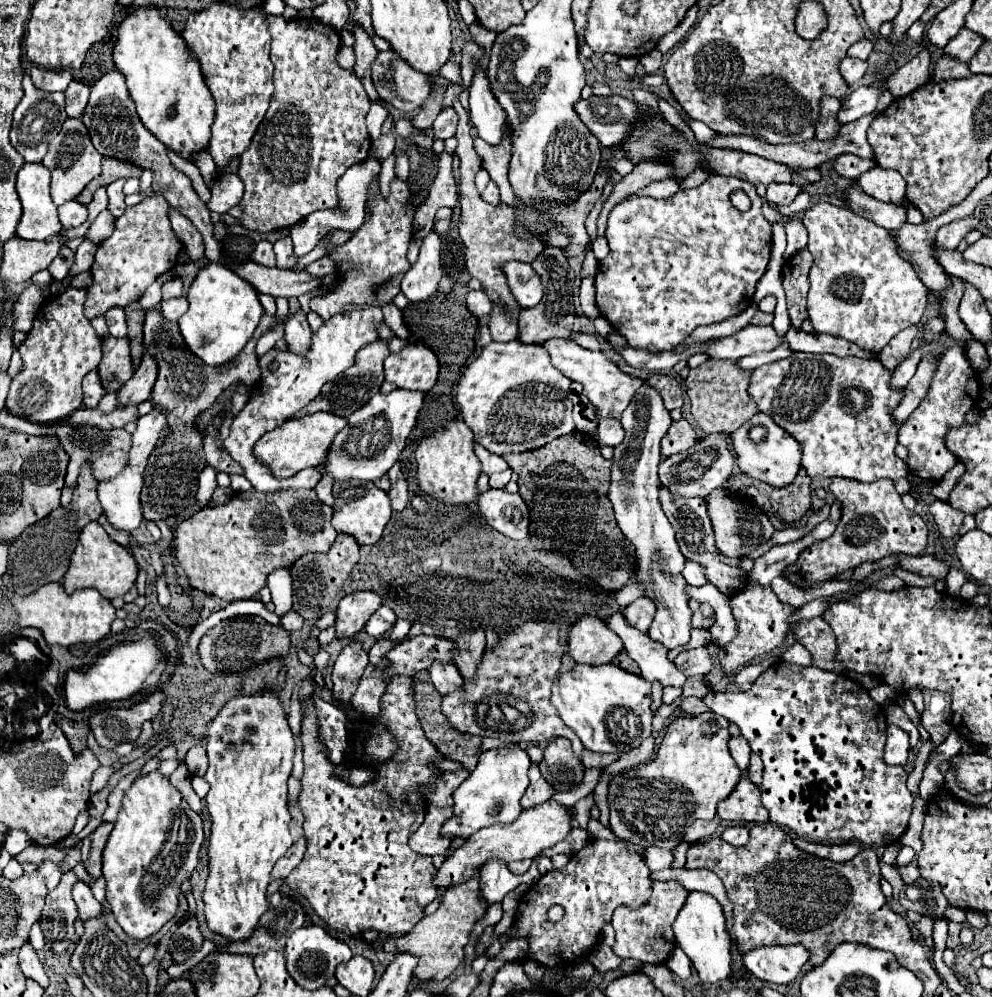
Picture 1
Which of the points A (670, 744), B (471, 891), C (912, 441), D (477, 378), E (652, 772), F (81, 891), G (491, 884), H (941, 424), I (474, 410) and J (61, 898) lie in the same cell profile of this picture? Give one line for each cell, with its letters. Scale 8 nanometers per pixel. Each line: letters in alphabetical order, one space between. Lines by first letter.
A E
B
C H
D I
F
G
J

